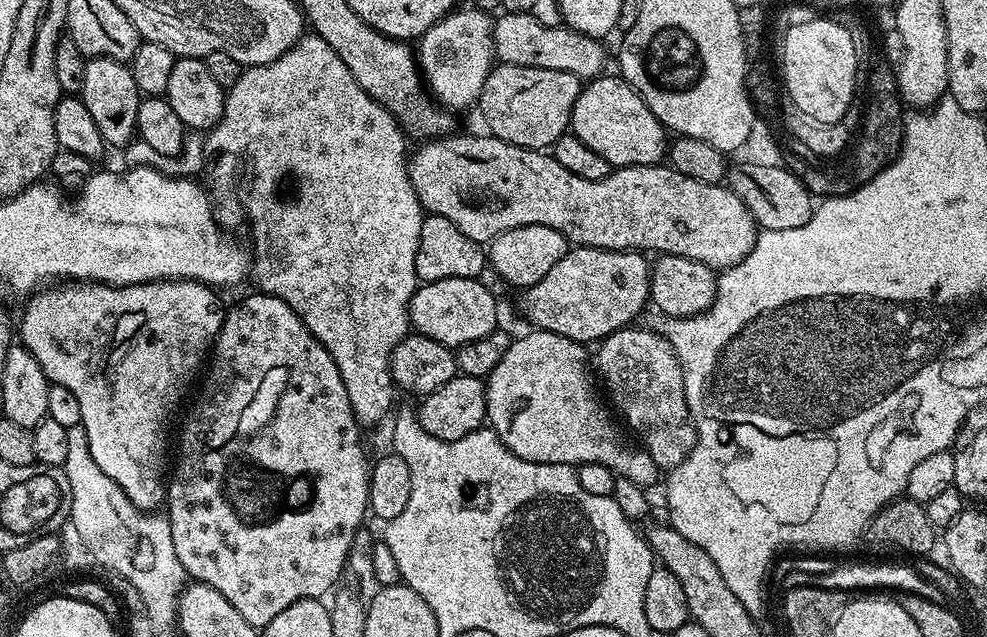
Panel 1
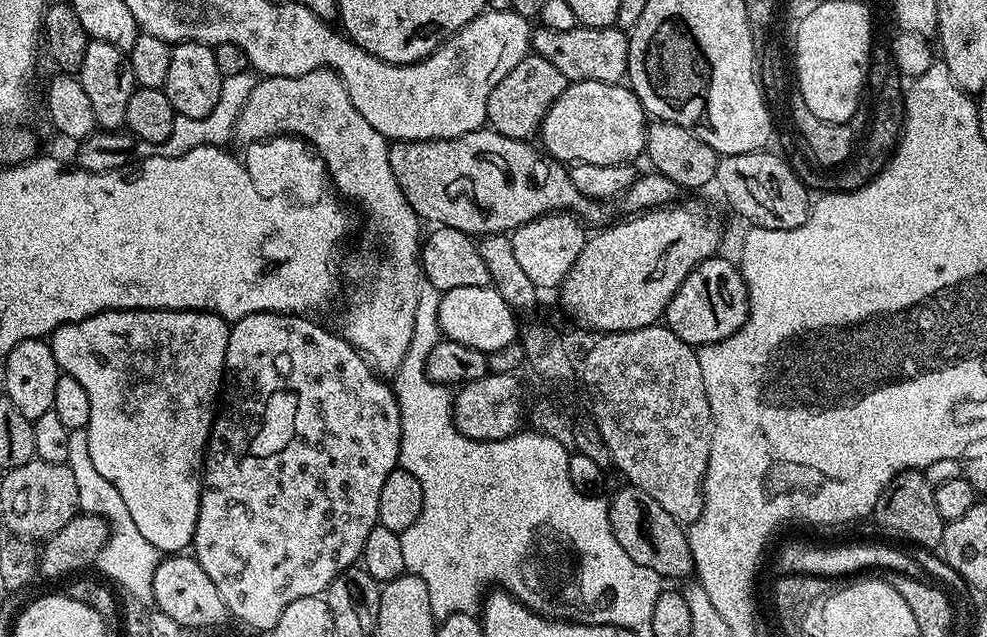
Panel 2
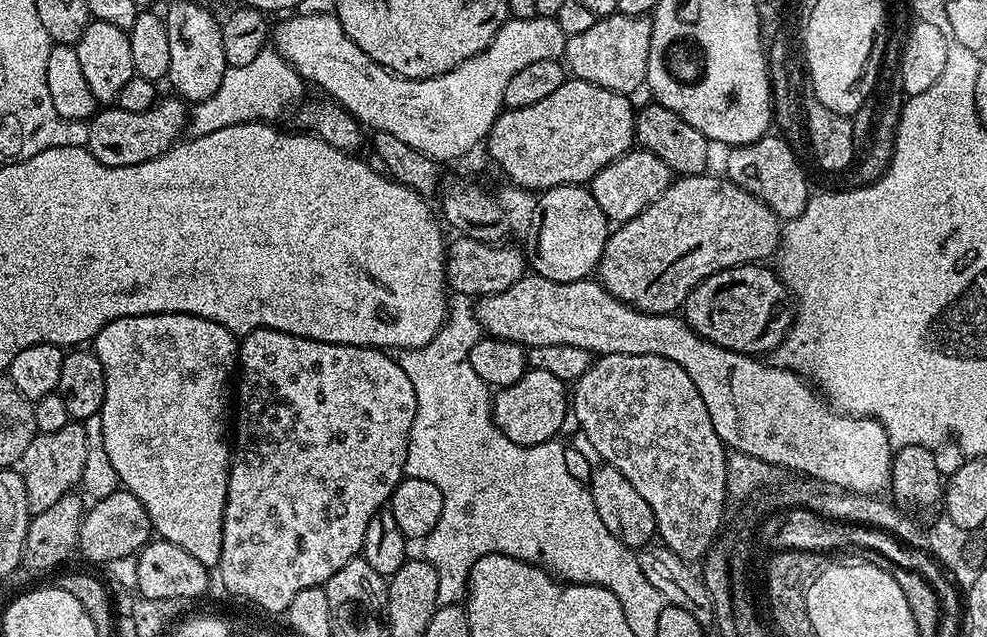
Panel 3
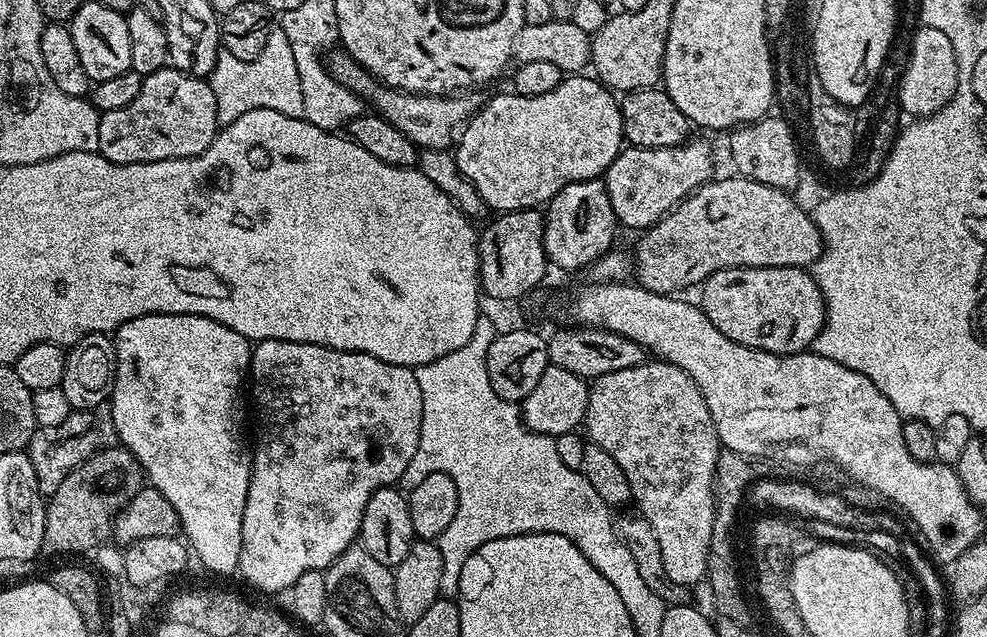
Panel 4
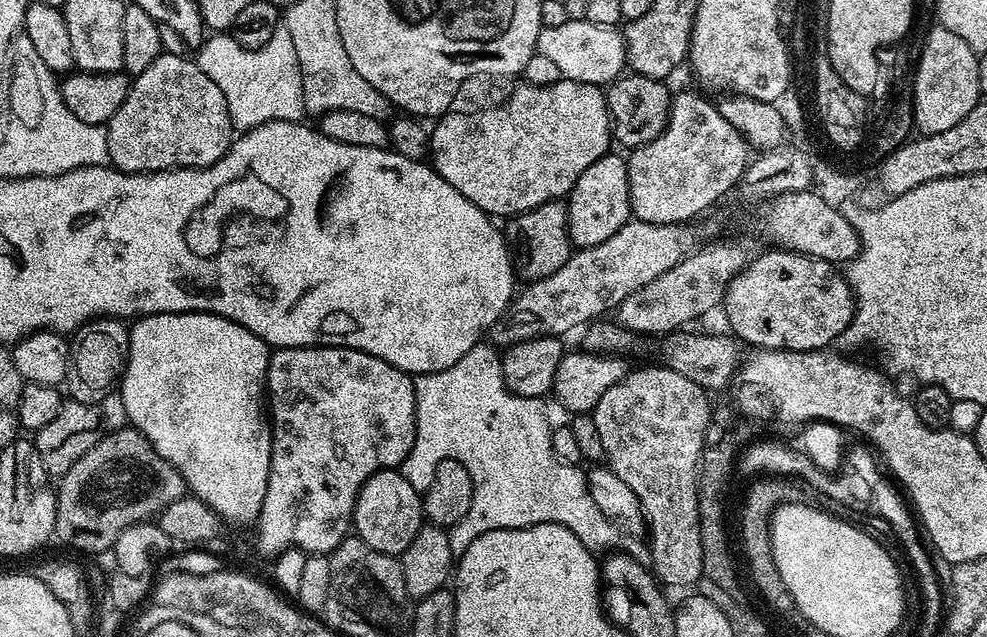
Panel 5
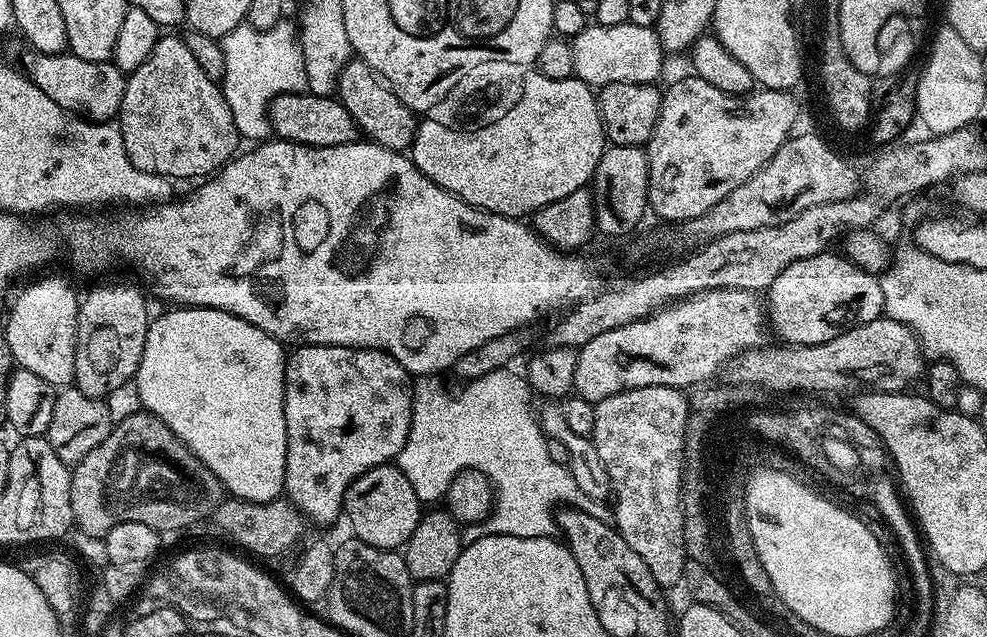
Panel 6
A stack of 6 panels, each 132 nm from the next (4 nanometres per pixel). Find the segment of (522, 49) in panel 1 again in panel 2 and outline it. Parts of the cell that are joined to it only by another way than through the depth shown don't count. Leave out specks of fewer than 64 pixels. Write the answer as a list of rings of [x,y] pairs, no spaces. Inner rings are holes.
[[[540,26],[533,31],[531,51],[546,58],[546,62],[558,66],[570,82],[593,80],[607,84],[621,83],[628,74],[628,32],[615,26],[610,28],[586,28],[574,30],[550,30]]]

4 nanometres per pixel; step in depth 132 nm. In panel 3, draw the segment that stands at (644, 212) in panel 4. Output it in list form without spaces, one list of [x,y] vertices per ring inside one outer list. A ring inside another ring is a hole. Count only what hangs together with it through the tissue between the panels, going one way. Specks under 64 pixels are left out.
[[[629,150],[598,170],[598,174],[590,181],[590,187],[594,202],[602,206],[602,214],[606,214],[610,222],[622,225],[630,218],[642,214],[646,206],[653,204],[668,189],[673,179],[674,174],[666,166],[666,162],[662,162],[662,158],[643,150]]]

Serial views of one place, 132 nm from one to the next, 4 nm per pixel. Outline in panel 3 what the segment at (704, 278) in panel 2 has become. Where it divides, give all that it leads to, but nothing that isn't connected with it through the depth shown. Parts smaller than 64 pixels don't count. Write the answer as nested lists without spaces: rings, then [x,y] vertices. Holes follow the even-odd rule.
[[[739,264],[721,272],[710,274],[684,299],[682,319],[697,334],[722,346],[726,350],[742,352],[746,356],[759,357],[760,352],[771,353],[780,347],[784,332],[768,332],[776,311],[780,308],[780,320],[784,326],[791,325],[794,308],[791,303],[784,304],[786,289],[779,275],[771,267],[756,264]]]

